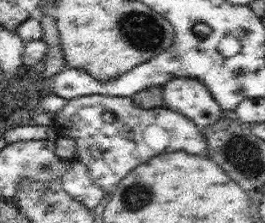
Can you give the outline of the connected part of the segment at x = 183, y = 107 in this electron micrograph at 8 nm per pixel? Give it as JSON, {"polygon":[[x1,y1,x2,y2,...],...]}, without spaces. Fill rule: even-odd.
{"polygon":[[175,77,162,86,164,106,185,115,199,130,217,122,225,112,200,80]]}

